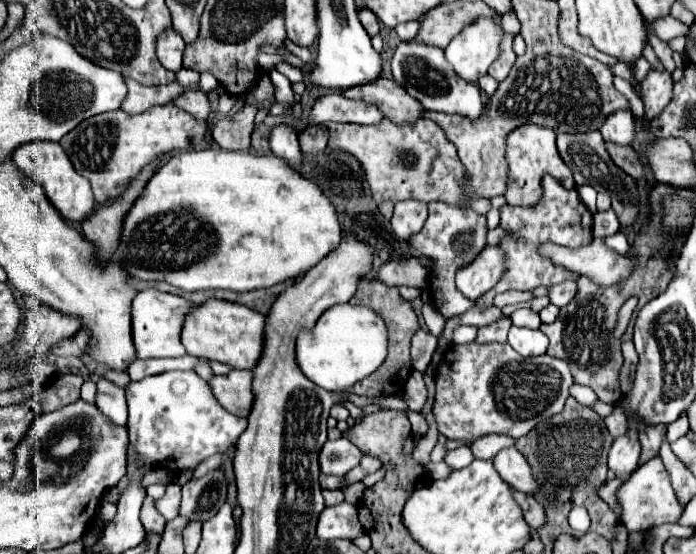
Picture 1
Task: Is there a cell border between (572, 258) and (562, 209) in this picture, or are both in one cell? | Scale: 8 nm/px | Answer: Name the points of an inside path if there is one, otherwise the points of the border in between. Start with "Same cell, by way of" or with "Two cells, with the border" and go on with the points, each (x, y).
Two cells, with the border (580, 276), (575, 271), (553, 263), (550, 257), (540, 252), (540, 246), (545, 243), (552, 243), (576, 249), (590, 245), (594, 238)

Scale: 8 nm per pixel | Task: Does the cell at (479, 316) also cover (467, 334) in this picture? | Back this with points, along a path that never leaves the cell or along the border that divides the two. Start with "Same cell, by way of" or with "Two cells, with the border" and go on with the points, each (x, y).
Two cells, with the border (452, 344), (450, 336), (458, 326), (466, 325), (475, 326), (476, 328), (478, 328)

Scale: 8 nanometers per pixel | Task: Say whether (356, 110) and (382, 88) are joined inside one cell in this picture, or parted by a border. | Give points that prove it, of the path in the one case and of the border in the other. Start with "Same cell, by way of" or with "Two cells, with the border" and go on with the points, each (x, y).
Two cells, with the border (341, 93), (349, 99), (362, 99), (363, 101), (374, 103), (376, 106), (379, 106), (384, 118)

